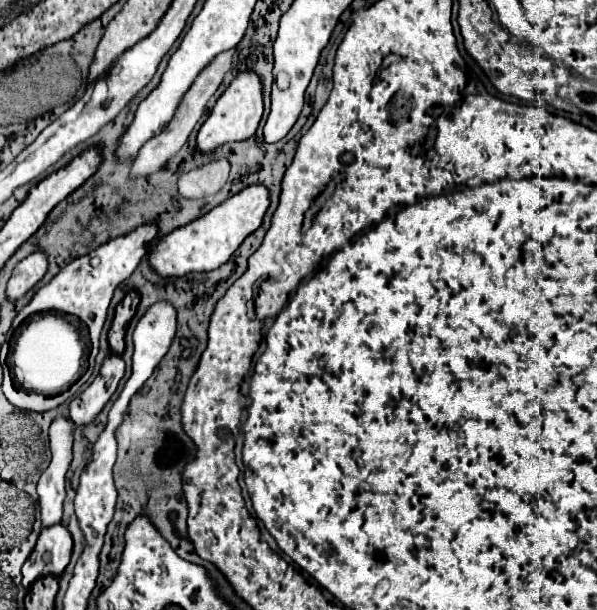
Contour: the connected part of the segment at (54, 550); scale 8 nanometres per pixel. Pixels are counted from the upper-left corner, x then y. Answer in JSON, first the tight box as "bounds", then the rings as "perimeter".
{"bounds":[23,523,73,587],"perimeter":[[[61,523],[45,527],[23,565],[23,585],[31,587],[43,575],[61,575],[69,563],[71,549],[73,537]]]}

